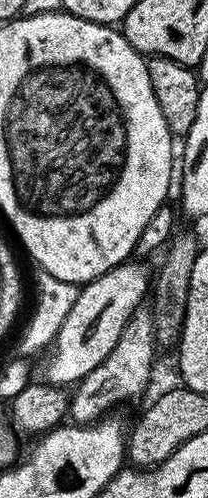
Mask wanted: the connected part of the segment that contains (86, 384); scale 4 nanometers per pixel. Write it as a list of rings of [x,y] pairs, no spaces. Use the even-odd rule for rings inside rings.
[[[138,309],[131,321],[127,321],[123,333],[119,333],[115,349],[111,349],[111,353],[107,353],[107,357],[103,357],[103,361],[72,388],[68,418],[77,425],[95,423],[98,419],[106,418],[112,412],[109,411],[112,407],[143,394],[153,375],[153,351],[157,350],[157,339],[153,336],[153,312]]]

